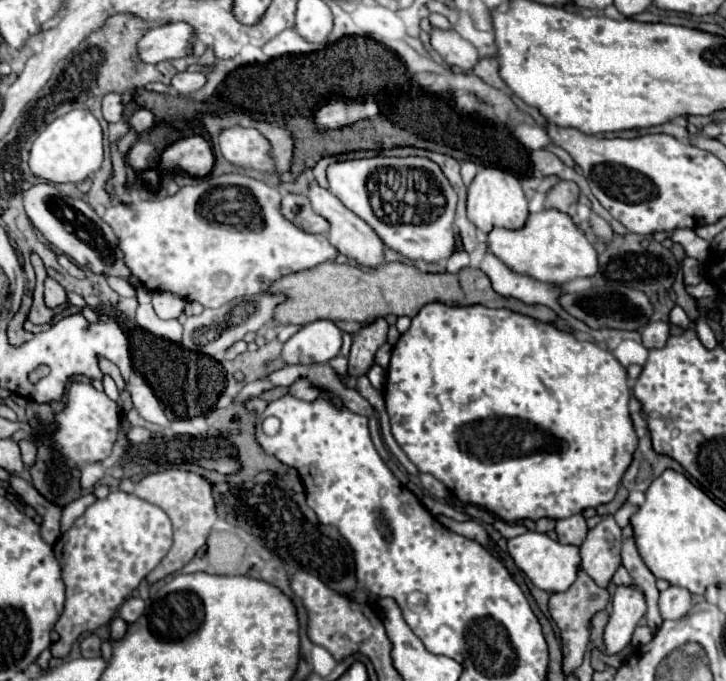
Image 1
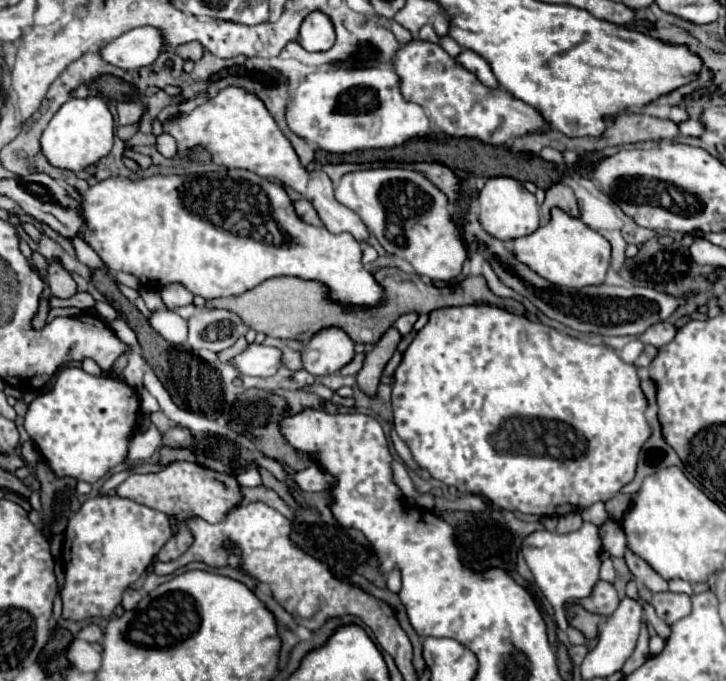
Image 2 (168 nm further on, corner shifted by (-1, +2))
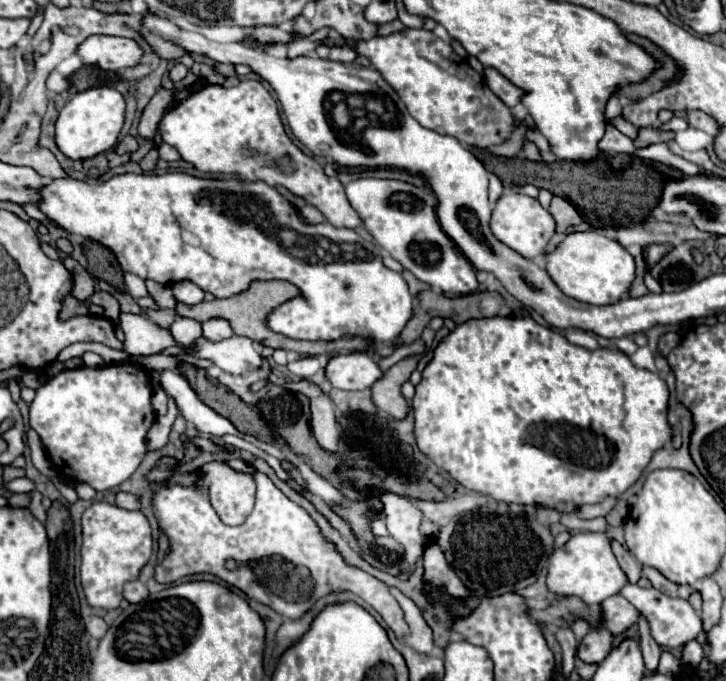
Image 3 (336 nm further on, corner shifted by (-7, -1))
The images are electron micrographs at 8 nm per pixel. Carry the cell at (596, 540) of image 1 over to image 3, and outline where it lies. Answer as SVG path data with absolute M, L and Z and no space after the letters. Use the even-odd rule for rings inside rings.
M624 586L620 590L620 594L630 600L638 612L642 612L648 618L650 624L650 634L652 638L662 646L662 648L680 648L684 646L688 640L696 640L698 634L702 632L702 620L700 616L694 612L694 608L690 606L688 600L682 598L670 598L662 592L658 592L656 588L644 590L640 586Z

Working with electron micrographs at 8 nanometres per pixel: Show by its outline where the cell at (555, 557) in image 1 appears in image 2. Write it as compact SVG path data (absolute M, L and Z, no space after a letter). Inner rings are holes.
M584 523L574 533L550 533L550 531L536 531L522 541L522 555L536 579L536 585L544 593L544 597L552 603L558 627L562 629L564 623L564 603L572 599L584 599L592 595L594 585L598 583L600 573L600 555L602 555L602 541L598 535L598 527L592 523Z

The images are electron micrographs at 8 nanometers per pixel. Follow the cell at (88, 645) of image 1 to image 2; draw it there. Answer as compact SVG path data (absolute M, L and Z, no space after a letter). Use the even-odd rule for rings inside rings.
M86 625L86 627L82 627L80 629L80 633L78 633L78 637L80 639L84 639L84 641L90 641L90 643L94 643L94 641L100 641L102 639L102 631L100 631L100 627L98 625Z

